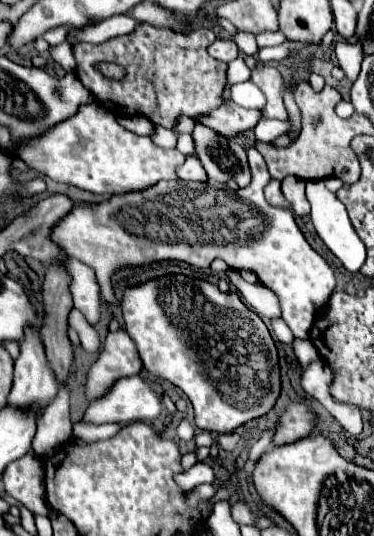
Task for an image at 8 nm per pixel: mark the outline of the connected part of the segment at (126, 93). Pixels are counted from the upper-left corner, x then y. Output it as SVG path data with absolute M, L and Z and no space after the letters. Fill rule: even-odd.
M138 24L136 32L128 36L118 36L102 44L78 44L74 46L74 56L78 60L76 76L80 82L94 94L94 98L114 112L116 116L148 116L156 124L162 124L164 128L176 128L180 116L210 116L216 108L222 106L222 92L226 88L226 62L220 62L208 54L208 46L214 42L214 32L200 28L200 30L190 30L186 34L176 34L172 30L160 30L148 24ZM102 62L114 62L122 64L126 74L122 80L110 80L98 72L96 64Z

